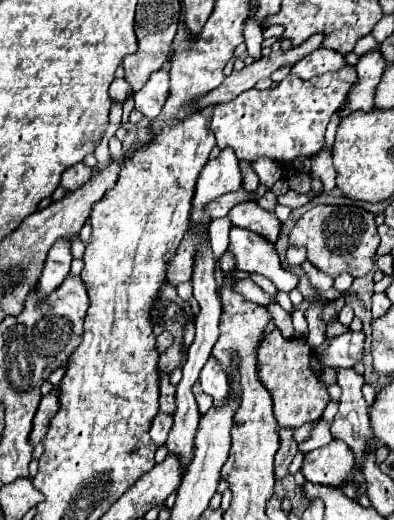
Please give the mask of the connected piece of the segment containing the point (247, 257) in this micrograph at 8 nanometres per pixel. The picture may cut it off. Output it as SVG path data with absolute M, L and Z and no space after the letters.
M232 227L228 249L234 251L236 265L240 271L264 275L284 293L290 293L292 289L298 287L298 281L300 281L298 275L282 269L276 247L266 239L262 239L260 235L248 229Z

